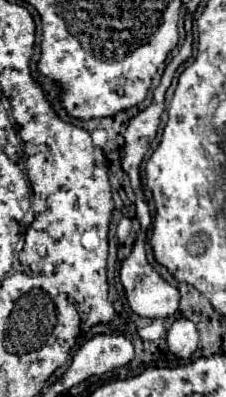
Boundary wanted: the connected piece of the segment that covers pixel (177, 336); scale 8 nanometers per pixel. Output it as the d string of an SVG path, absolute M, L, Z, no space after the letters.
M179 318L167 330L167 348L179 358L191 358L191 354L197 350L197 342L199 334L191 320Z

